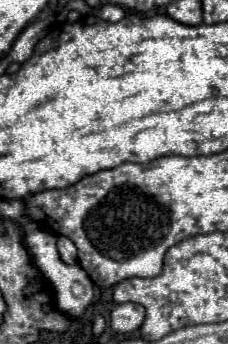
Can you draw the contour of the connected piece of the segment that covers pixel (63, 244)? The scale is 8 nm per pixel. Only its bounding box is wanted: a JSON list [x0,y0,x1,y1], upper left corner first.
[58,237,76,265]

